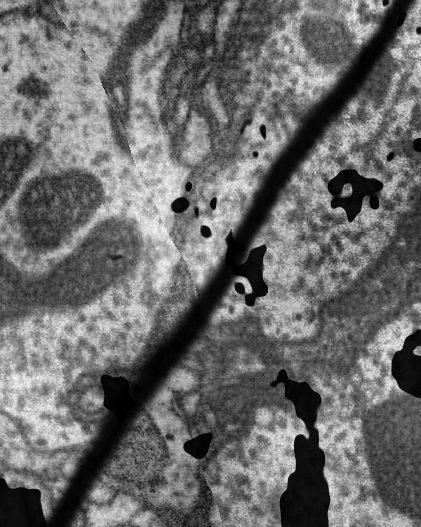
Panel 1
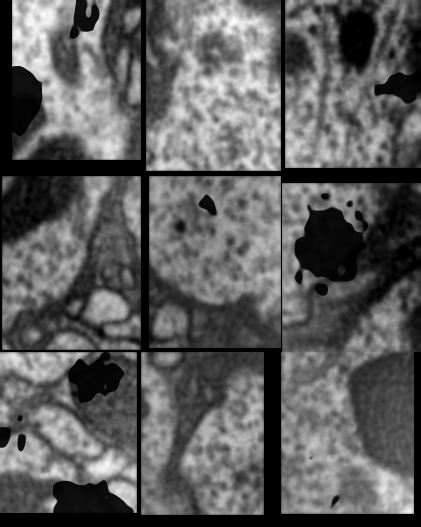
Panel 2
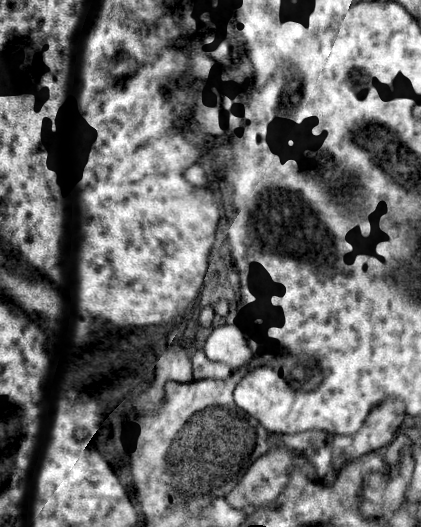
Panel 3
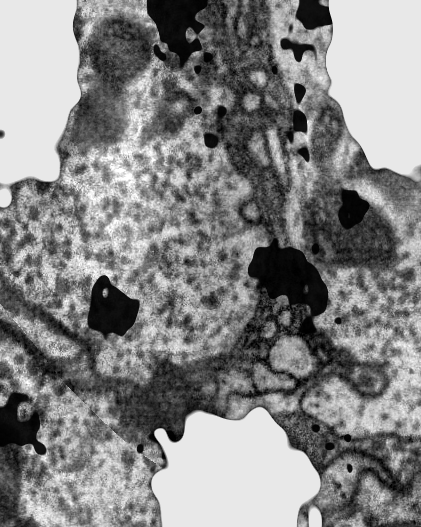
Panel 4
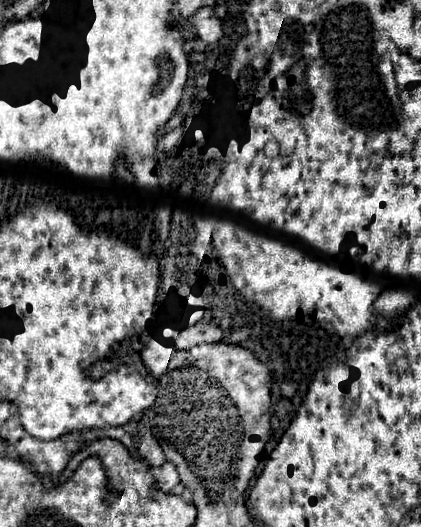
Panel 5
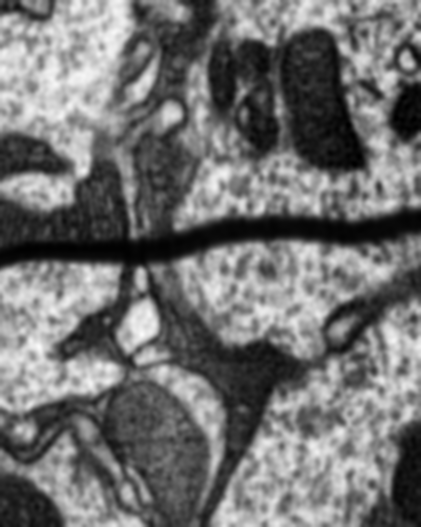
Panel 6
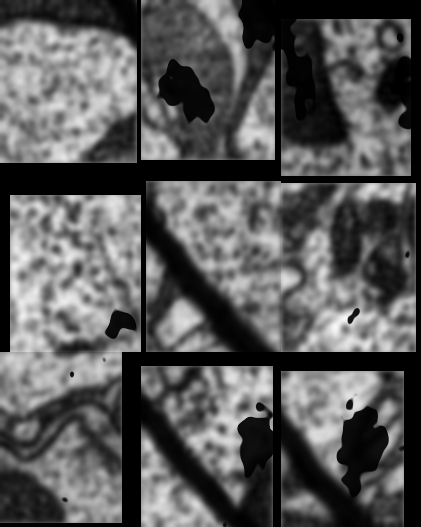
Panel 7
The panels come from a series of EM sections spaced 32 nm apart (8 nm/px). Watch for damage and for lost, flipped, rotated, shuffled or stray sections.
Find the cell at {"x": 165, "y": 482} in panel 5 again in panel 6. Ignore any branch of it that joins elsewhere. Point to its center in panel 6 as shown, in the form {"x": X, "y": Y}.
{"x": 128, "y": 493}

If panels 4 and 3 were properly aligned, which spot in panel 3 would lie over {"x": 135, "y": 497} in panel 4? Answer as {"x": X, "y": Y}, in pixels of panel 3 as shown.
{"x": 73, "y": 496}

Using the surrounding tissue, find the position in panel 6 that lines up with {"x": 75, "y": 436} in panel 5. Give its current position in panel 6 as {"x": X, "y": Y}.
{"x": 46, "y": 412}

